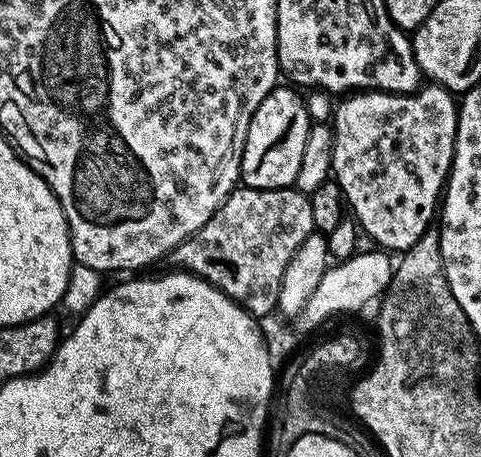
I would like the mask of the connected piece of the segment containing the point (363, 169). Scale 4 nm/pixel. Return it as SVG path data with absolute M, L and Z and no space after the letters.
M434 82L428 83L426 86L420 87L418 92L409 92L400 94L398 92L377 92L374 90L359 90L354 94L347 94L342 97L343 100L334 105L333 108L333 162L331 170L333 179L339 185L339 189L343 192L343 198L348 209L351 208L354 219L357 221L358 227L361 229L362 235L367 236L371 240L376 240L380 249L386 250L391 254L402 254L418 244L419 239L427 233L432 227L433 221L437 216L437 209L441 204L441 197L445 191L447 177L451 174L451 163L453 162L453 154L455 153L455 135L457 134L457 122L459 121L459 106L456 97L448 92L442 84Z

